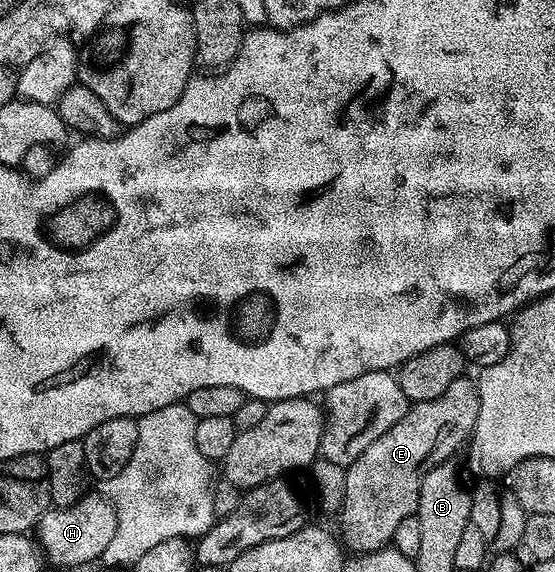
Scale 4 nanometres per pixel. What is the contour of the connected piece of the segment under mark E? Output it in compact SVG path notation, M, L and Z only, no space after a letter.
M468 376L460 377L439 395L439 399L410 404L403 419L399 419L387 435L379 435L355 463L348 465L345 470L347 487L339 514L339 540L348 552L350 549L350 554L375 553L392 542L400 521L417 512L419 491L427 471L446 464L449 456L468 442L478 415L477 382Z

